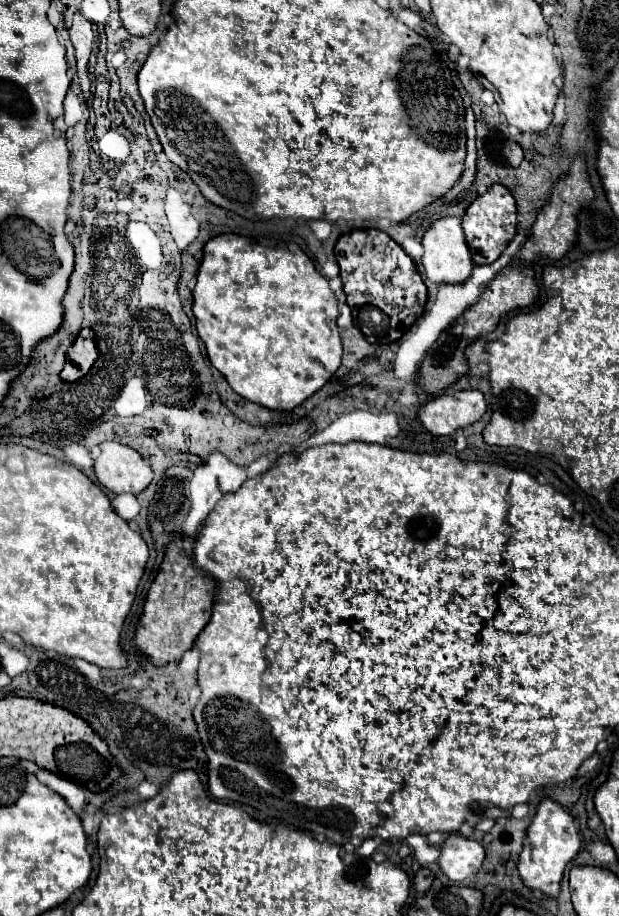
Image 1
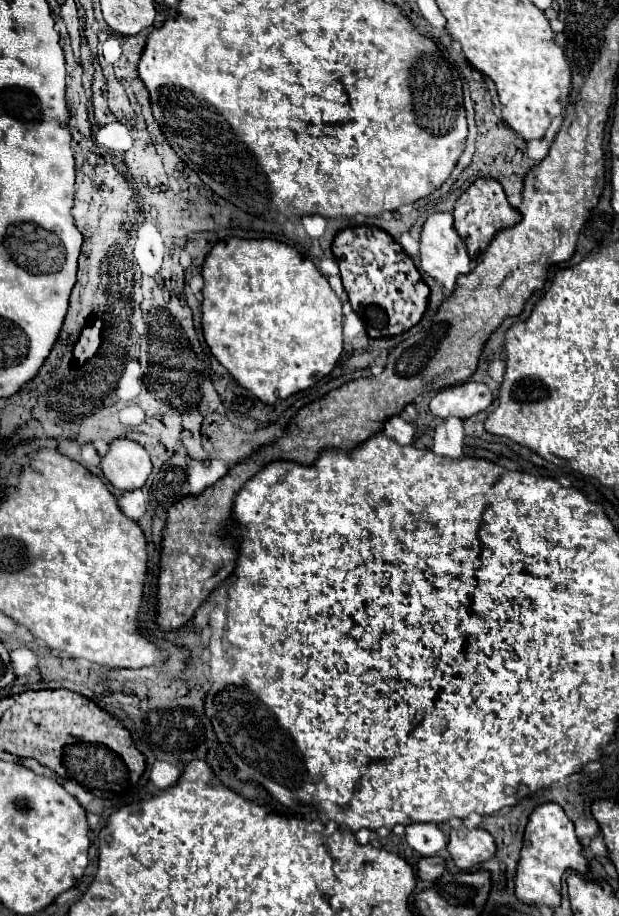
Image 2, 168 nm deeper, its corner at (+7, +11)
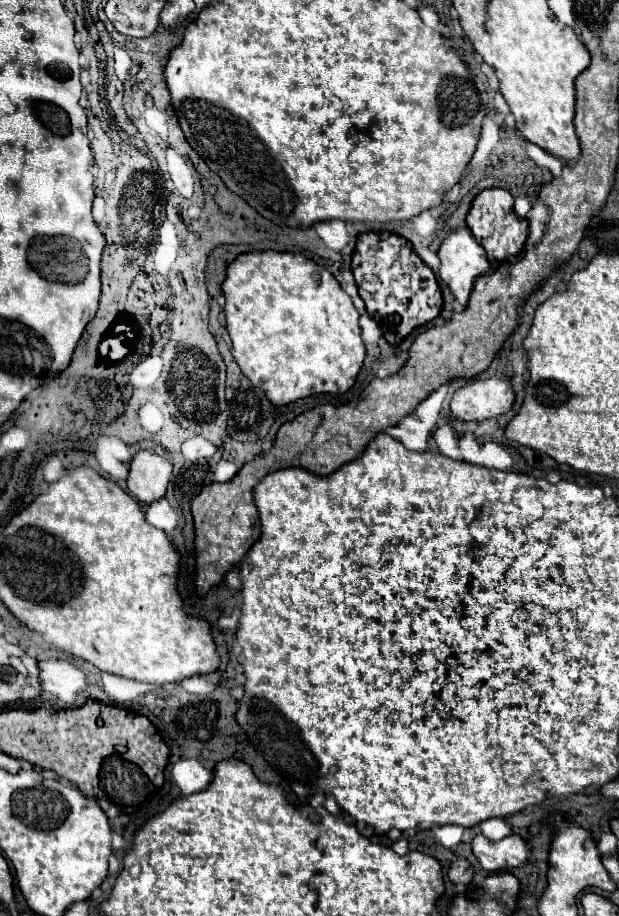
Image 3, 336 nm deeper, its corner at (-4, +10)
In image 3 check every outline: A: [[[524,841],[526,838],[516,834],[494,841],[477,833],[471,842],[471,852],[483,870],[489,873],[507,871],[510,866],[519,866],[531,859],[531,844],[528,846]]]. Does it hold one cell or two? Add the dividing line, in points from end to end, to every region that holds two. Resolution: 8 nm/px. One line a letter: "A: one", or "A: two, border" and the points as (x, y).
A: one

